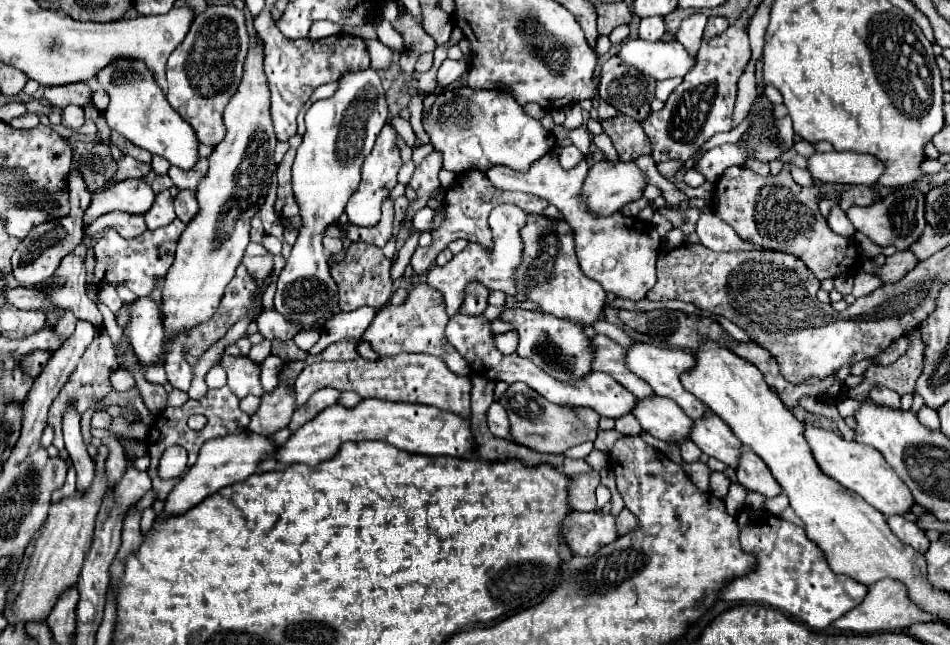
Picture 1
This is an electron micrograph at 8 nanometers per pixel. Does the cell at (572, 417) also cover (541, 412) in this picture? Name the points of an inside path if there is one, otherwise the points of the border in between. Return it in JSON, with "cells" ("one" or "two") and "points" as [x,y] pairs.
{"cells":"one","points":[[548,419]]}

